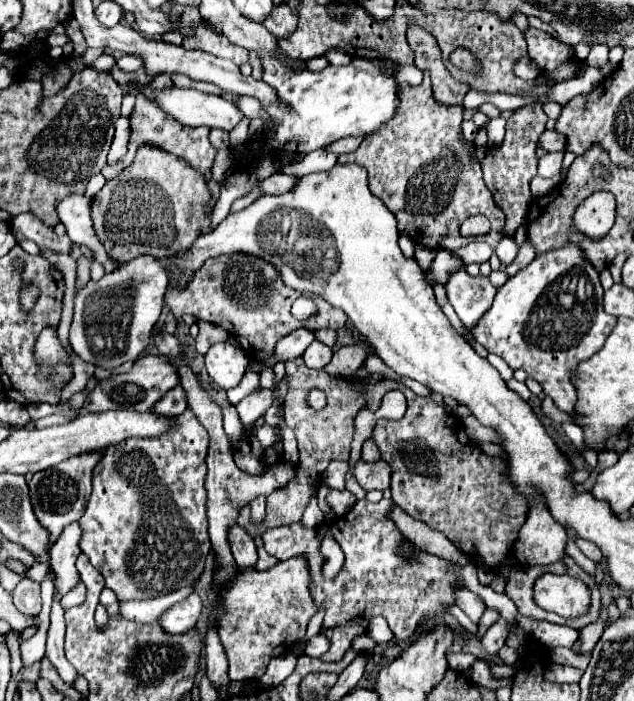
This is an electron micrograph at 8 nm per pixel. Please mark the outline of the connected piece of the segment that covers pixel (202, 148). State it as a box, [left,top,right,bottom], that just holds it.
[101,93,217,179]

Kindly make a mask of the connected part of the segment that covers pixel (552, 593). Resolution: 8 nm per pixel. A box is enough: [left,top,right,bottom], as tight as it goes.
[533,573,589,617]

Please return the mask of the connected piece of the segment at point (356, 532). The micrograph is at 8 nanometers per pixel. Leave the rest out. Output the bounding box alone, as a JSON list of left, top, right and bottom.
[261,499,579,661]

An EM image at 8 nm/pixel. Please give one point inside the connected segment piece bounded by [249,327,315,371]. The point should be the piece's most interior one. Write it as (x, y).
(293, 345)

